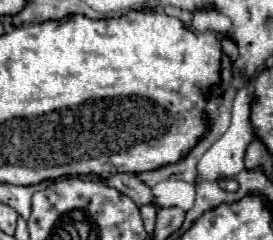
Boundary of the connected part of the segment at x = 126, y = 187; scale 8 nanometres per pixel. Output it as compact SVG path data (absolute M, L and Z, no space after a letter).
M112 175L106 179L106 183L114 189L118 189L120 193L128 195L138 207L144 203L152 203L152 193L148 189L148 185L144 185L136 175Z

